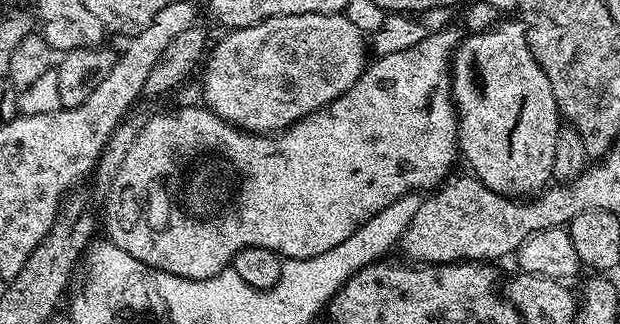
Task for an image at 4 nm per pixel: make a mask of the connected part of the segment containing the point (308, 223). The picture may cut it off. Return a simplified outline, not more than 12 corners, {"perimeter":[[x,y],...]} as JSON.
{"perimeter":[[430,31],[254,134],[150,115],[104,235],[179,278],[306,260],[459,160]]}

